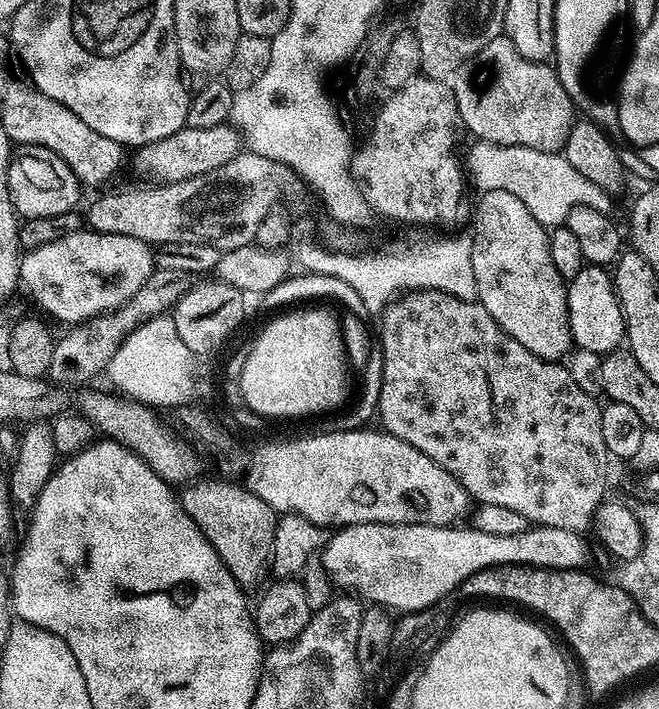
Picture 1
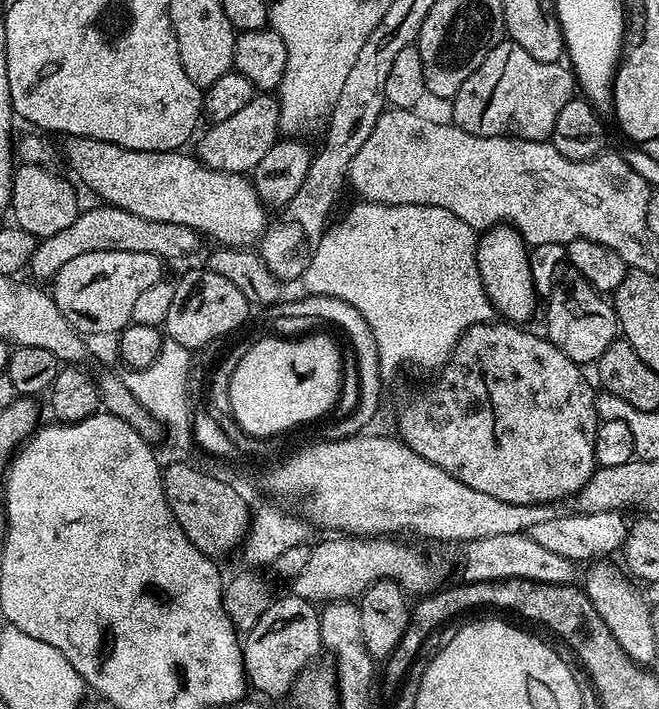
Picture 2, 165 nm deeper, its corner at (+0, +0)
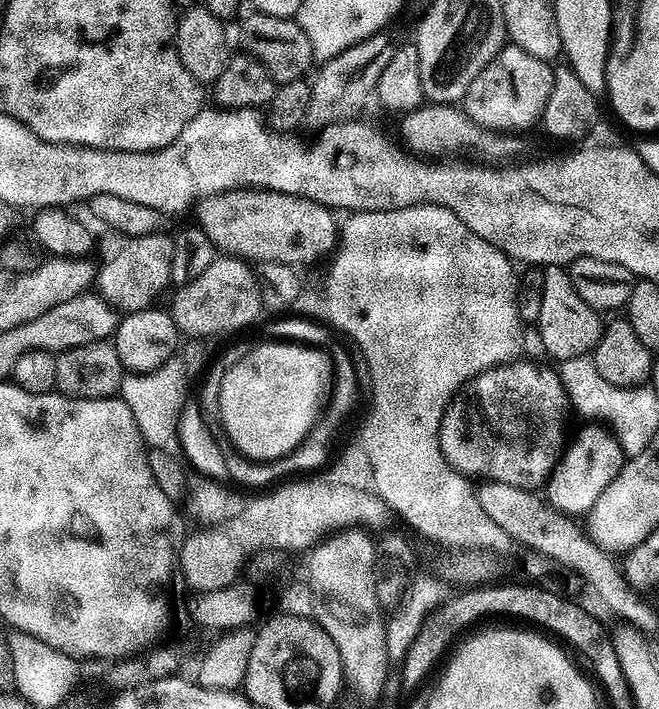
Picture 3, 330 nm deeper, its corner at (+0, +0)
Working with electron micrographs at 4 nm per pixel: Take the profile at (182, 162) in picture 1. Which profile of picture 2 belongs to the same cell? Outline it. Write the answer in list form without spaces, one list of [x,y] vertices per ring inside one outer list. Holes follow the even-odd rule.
[[[256,94],[253,95],[250,102],[246,102],[246,106],[242,106],[242,110],[238,110],[238,114],[233,114],[231,118],[226,118],[226,122],[218,122],[208,126],[204,133],[199,133],[198,139],[195,141],[195,155],[200,163],[205,164],[207,168],[214,170],[222,170],[223,172],[238,172],[241,174],[251,173],[254,166],[258,166],[258,162],[262,162],[263,156],[270,151],[270,146],[274,146],[281,133],[280,127],[280,101],[272,94]]]

